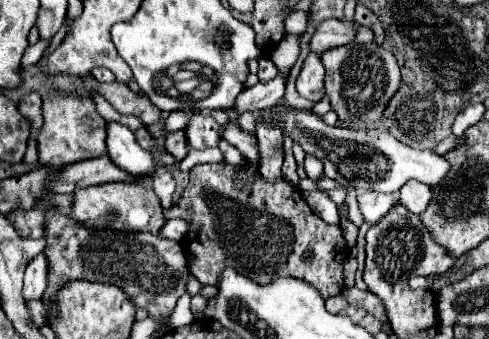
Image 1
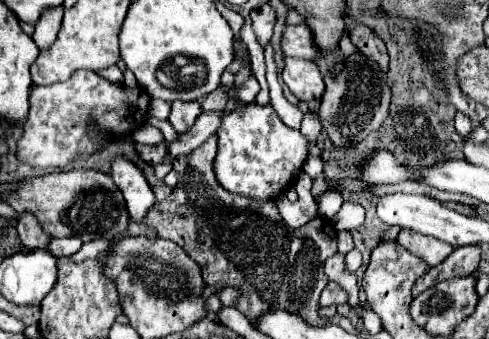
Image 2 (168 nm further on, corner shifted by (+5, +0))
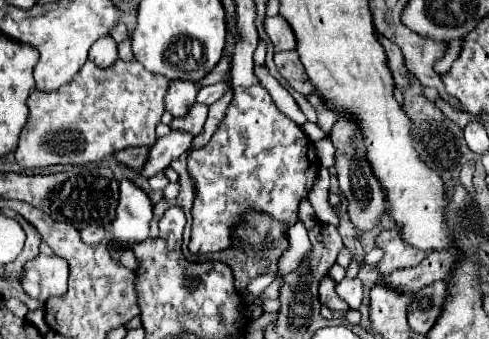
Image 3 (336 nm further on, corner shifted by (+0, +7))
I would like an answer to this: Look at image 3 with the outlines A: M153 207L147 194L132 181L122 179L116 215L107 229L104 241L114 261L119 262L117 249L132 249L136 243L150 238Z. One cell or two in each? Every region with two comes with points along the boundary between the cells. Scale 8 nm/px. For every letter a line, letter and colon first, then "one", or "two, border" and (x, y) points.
A: one

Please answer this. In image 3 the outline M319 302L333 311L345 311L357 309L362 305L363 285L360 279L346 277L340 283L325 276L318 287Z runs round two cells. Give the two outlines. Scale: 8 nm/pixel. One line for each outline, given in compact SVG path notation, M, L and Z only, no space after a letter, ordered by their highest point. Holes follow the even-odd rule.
M325 276L324 279L320 281L318 287L319 292L319 302L333 311L345 311L350 309L349 305L342 301L342 298L337 295L336 292L336 282L331 279L330 276Z
M346 277L343 281L336 284L337 295L349 305L350 309L357 309L362 305L363 300L363 285L360 279Z

